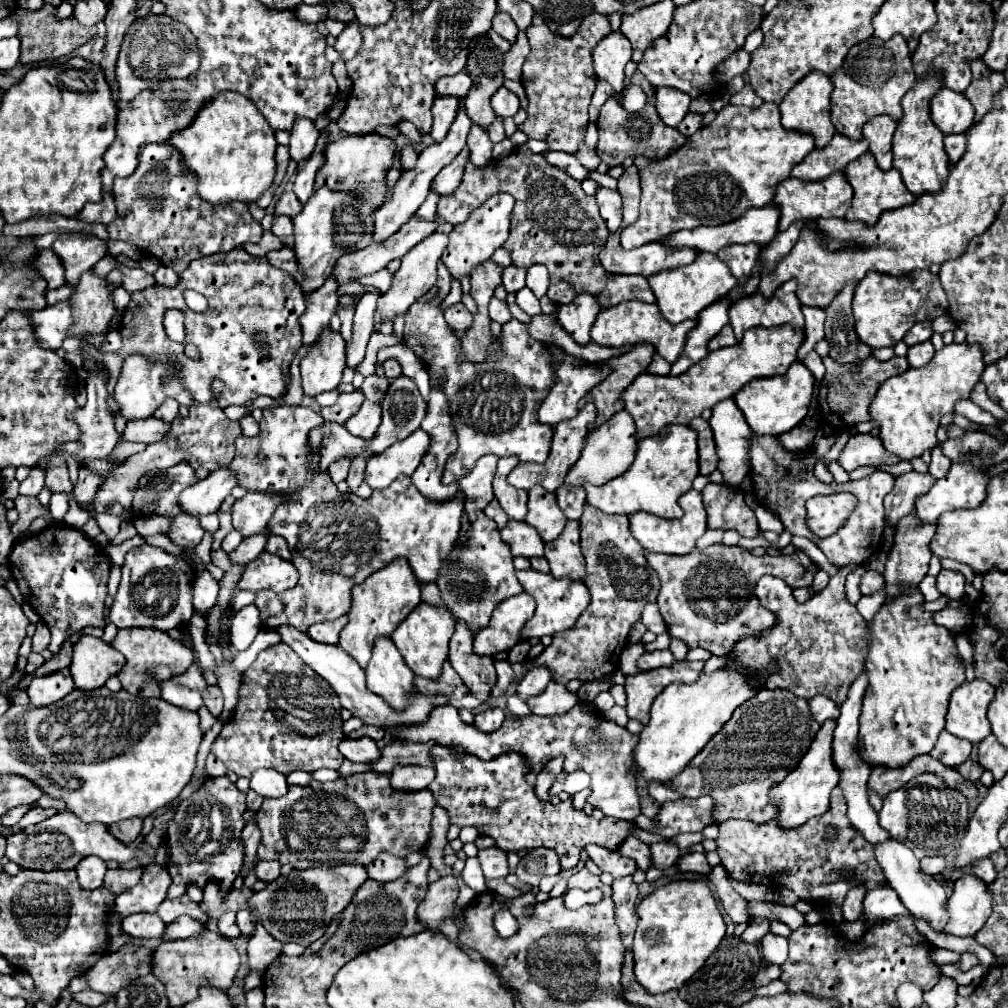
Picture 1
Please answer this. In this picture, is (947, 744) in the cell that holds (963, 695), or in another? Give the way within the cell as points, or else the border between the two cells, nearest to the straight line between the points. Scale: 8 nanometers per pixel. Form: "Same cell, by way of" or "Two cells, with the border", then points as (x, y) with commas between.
Two cells, with the border (945, 729), (950, 734), (953, 734), (958, 738), (969, 740), (973, 745)

